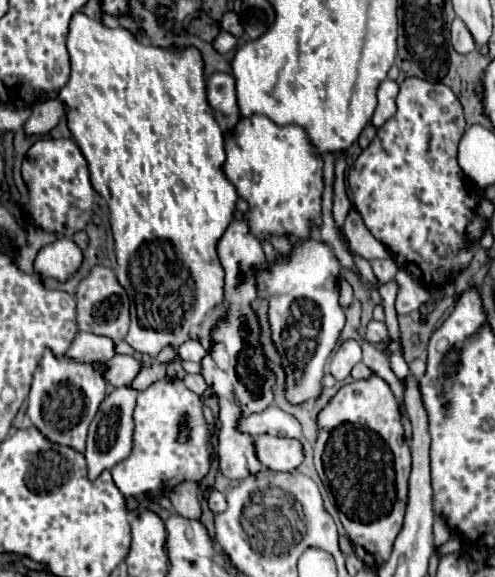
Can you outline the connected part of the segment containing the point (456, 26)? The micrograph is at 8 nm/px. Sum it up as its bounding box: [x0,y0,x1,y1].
[450,18,476,54]

